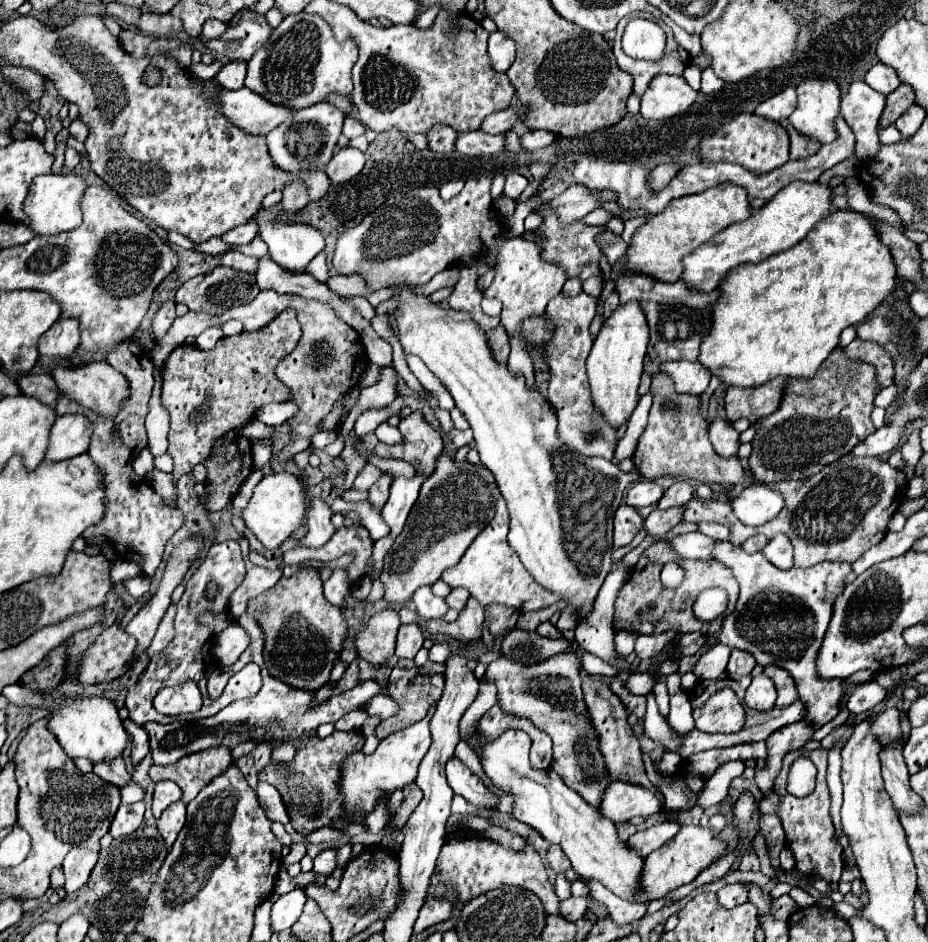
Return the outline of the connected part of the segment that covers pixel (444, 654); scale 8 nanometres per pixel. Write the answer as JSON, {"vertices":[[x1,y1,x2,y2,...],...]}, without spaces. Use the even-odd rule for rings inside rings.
{"vertices":[[435,643,429,649,429,661,433,661,433,663,445,663,449,653,451,653,451,647,447,643]]}

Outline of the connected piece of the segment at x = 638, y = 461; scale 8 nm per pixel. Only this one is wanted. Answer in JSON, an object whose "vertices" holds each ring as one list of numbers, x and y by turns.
{"vertices":[[663,373,653,375,651,391,655,393,655,399,649,413,649,423,633,453,633,463,645,479,659,479,669,475,695,479,701,483,717,483,723,487,745,485,749,481,737,457,723,459,713,451,713,445,707,437,709,421,699,415,699,397,675,393,671,381,667,381]]}

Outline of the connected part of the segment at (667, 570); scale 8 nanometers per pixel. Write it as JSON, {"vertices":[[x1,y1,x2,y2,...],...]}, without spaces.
{"vertices":[[675,562,667,563,660,574,660,579,665,587,677,588,684,579,684,569]]}

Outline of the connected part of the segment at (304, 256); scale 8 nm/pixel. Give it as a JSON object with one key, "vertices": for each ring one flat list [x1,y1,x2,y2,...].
{"vertices":[[261,209,255,217,259,237,269,245,271,259,283,269,303,271,309,261,325,249,325,239,319,229,303,223,271,223,271,211]]}

